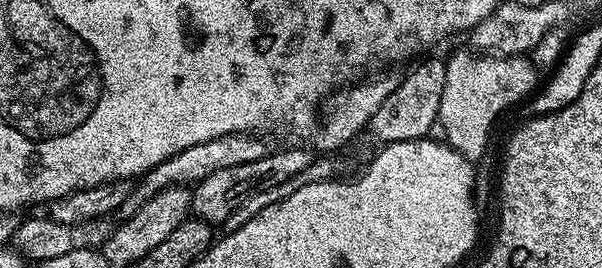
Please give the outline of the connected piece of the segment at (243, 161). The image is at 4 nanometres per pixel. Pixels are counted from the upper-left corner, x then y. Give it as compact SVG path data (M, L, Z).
M242 133L215 137L211 141L203 141L200 145L191 145L191 149L183 149L175 157L155 165L148 174L136 182L133 192L121 206L120 214L125 217L133 215L147 201L151 201L155 193L163 193L163 189L196 185L219 169L231 169L234 165L247 165L251 161L259 161L267 154L267 147L263 140L256 139L255 136L253 133Z

